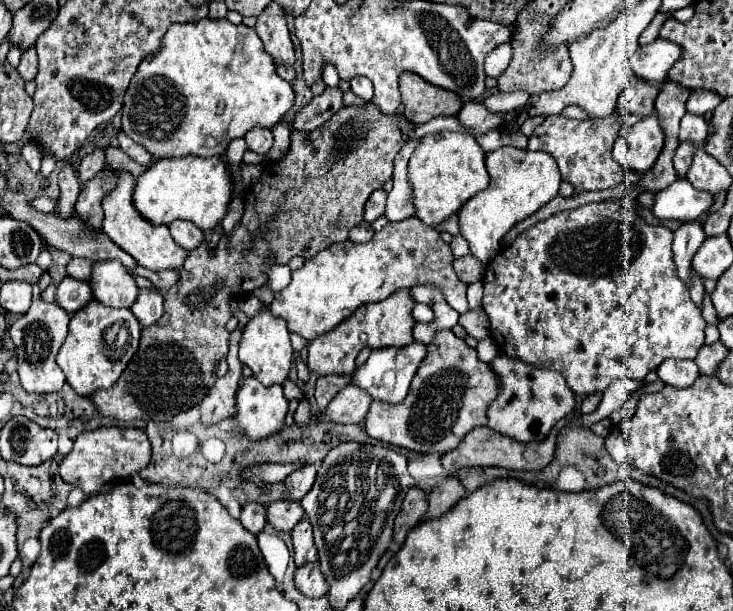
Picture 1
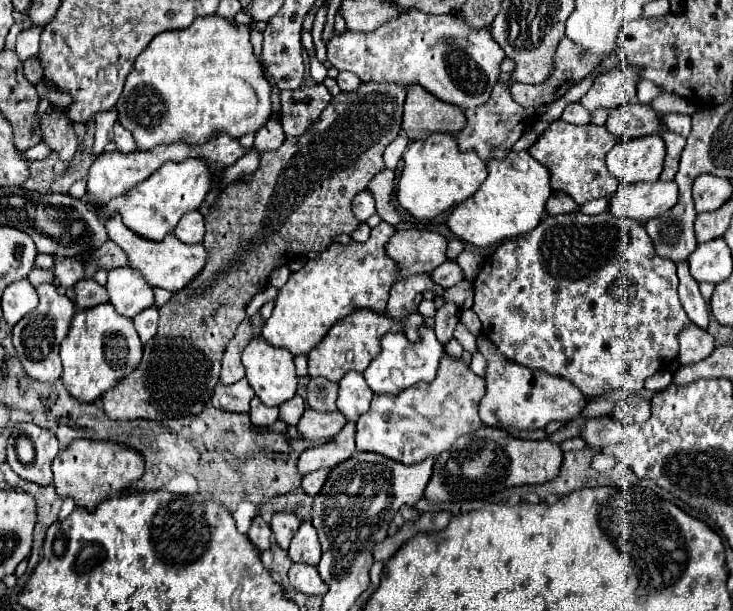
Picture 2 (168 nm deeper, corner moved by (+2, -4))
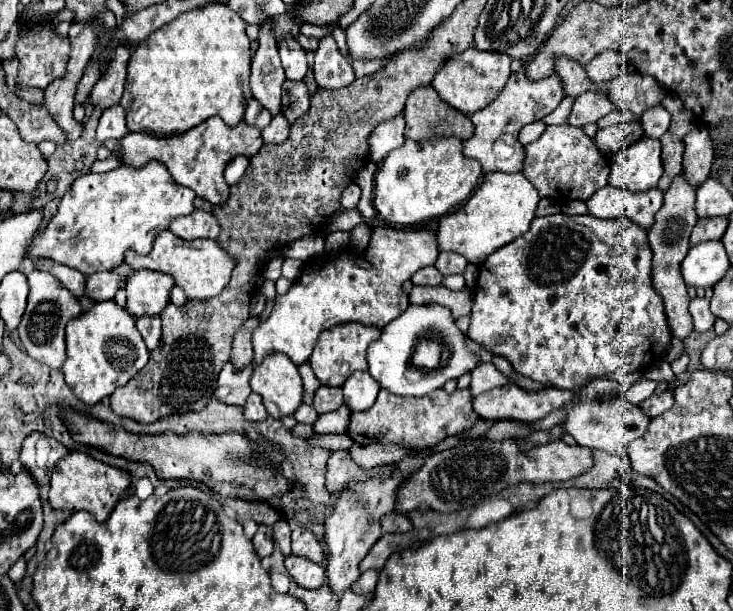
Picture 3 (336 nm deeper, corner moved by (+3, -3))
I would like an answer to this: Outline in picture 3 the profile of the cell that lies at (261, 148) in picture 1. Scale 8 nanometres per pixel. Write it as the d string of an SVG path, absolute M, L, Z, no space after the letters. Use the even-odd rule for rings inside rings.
M278 113L278 115L272 117L270 125L266 129L262 129L262 139L264 139L264 143L278 145L288 137L288 131L290 131L288 121L284 121L284 115Z

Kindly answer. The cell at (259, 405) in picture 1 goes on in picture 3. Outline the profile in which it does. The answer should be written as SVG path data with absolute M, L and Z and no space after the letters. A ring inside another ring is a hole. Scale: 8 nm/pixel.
M252 393L248 397L248 403L244 405L244 417L248 421L264 421L264 419L270 417L268 411L266 411L266 407L264 407L264 403L262 403L262 397L260 395Z

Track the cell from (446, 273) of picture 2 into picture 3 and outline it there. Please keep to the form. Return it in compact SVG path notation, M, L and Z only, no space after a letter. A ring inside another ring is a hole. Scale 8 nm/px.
M434 265L416 271L412 277L414 285L442 285L442 281L444 281L444 275Z

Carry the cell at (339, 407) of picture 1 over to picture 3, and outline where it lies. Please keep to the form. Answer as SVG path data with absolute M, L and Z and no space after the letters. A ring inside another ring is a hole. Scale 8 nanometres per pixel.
M354 371L346 379L342 389L344 403L350 407L350 411L366 411L376 401L380 385L376 385L376 381L368 371Z

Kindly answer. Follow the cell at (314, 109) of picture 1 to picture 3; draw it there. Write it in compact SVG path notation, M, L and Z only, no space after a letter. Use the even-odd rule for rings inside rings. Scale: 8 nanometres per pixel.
M284 81L284 95L282 95L282 115L290 125L294 125L304 113L310 109L312 95L304 81Z

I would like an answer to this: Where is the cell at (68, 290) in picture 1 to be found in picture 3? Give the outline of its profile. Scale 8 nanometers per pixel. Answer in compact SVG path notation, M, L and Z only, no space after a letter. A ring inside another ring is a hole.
M100 271L86 277L86 297L92 301L106 301L116 295L120 287L126 285L126 277L110 271Z

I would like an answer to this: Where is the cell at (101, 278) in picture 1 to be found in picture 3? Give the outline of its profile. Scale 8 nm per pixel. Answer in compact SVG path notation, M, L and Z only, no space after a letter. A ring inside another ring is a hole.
M138 269L126 275L126 311L132 317L160 315L168 303L172 277L148 269Z

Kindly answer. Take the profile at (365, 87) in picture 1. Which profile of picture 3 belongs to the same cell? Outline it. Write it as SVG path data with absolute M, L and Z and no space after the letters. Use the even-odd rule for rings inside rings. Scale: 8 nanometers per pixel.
M332 37L320 39L314 57L314 75L316 75L316 83L324 89L346 87L356 79L348 61L340 57L340 51L336 49L336 41Z

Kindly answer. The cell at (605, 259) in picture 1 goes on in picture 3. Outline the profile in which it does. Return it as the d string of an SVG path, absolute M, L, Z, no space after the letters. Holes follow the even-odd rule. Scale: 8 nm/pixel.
M564 213L536 217L524 235L520 235L516 241L500 247L498 251L494 251L480 265L474 301L472 301L468 337L472 337L476 343L480 343L490 353L506 357L520 375L530 377L532 381L538 381L538 383L548 383L548 385L554 385L560 389L570 389L570 391L582 389L594 377L614 375L618 371L642 371L654 363L660 363L666 355L666 349L672 343L672 333L668 327L662 297L658 295L658 291L652 285L652 251L648 245L646 231L628 219L596 219L592 215L564 215Z

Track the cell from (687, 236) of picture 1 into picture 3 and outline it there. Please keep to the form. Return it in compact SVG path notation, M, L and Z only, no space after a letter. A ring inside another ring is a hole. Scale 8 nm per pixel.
M698 295L690 299L690 315L694 319L694 331L698 331L698 333L708 331L714 325L714 321L716 321L716 317L710 313L708 299L706 297L698 297Z

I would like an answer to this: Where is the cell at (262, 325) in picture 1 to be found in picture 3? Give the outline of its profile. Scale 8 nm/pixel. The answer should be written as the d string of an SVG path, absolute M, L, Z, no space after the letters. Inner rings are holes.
M270 353L262 359L262 363L252 363L254 373L250 377L250 387L254 393L258 393L268 409L268 413L274 419L280 419L284 415L292 415L296 407L302 403L302 379L298 375L298 367L292 365L292 361L284 353Z

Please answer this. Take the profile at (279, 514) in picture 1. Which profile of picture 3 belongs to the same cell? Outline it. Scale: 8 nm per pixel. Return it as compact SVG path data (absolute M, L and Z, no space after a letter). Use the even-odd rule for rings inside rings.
M276 521L274 523L274 541L276 541L276 547L284 553L284 555L288 555L290 553L290 533L292 533L292 529L290 529L290 525L288 525L288 521Z

